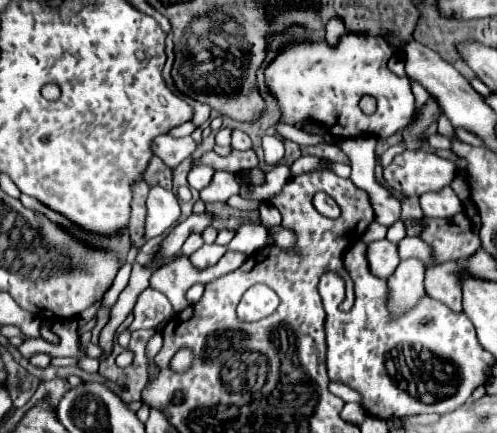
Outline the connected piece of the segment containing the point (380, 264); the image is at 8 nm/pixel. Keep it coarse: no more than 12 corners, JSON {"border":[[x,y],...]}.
{"border":[[387,239],[371,243],[371,273],[391,277],[401,263],[397,245]]}

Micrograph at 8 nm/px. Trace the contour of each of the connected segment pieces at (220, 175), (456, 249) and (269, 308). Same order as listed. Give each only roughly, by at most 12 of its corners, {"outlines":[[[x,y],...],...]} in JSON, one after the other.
{"outlines":[[[215,171],[199,193],[205,203],[227,201],[241,185],[235,175]],[[465,213],[453,221],[425,219],[421,239],[437,263],[481,249]],[[253,285],[239,301],[237,317],[255,321],[271,315],[279,297],[267,285]]]}

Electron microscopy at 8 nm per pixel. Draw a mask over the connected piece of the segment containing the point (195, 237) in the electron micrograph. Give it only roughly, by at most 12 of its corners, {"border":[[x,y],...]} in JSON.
{"border":[[191,233],[181,253],[191,255],[203,245],[199,233]]}

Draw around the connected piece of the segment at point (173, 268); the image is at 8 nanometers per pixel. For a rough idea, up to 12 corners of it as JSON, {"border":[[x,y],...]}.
{"border":[[229,251],[217,265],[199,269],[177,255],[151,275],[151,287],[167,295],[175,313],[185,291],[209,283],[247,259]]}

